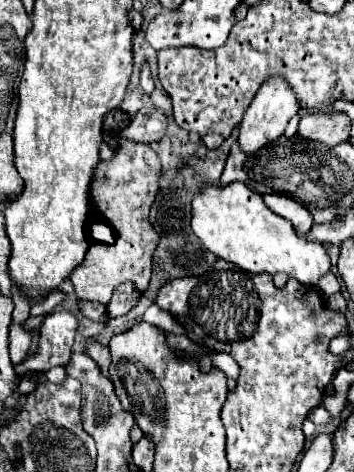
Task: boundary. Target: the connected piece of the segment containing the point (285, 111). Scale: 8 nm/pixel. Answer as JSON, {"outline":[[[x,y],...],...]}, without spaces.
{"outline":[[[268,77],[244,113],[244,119],[240,123],[240,137],[238,137],[240,147],[246,153],[256,153],[260,147],[272,143],[274,139],[278,139],[284,133],[288,121],[298,113],[298,109],[300,109],[298,99],[294,97],[294,91],[290,89],[290,85],[286,85],[286,79]]]}

